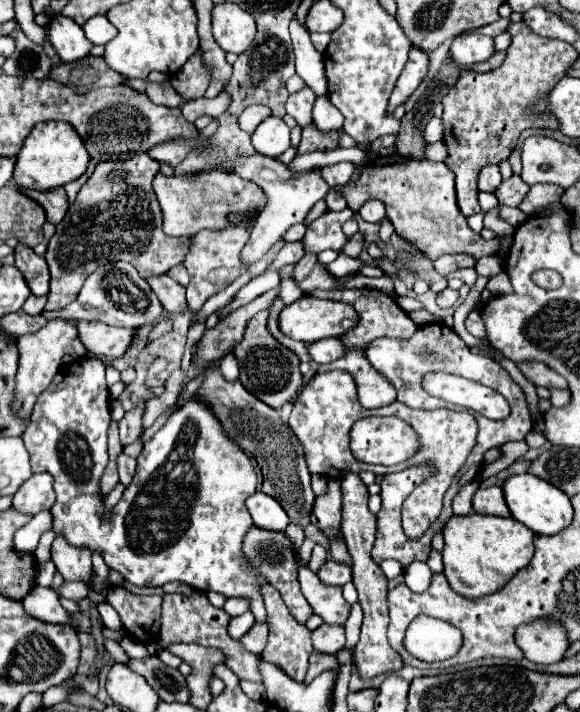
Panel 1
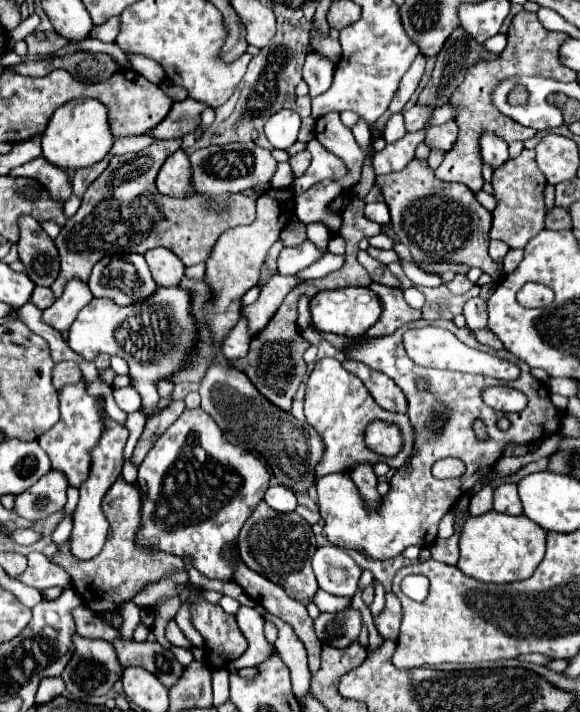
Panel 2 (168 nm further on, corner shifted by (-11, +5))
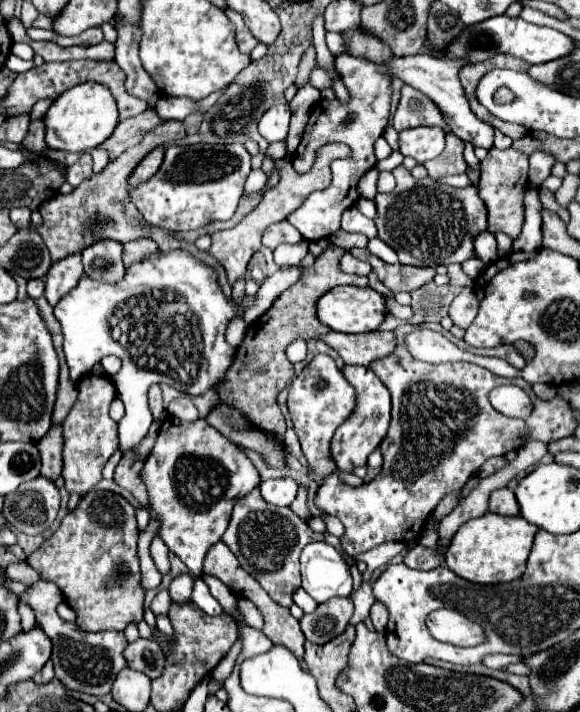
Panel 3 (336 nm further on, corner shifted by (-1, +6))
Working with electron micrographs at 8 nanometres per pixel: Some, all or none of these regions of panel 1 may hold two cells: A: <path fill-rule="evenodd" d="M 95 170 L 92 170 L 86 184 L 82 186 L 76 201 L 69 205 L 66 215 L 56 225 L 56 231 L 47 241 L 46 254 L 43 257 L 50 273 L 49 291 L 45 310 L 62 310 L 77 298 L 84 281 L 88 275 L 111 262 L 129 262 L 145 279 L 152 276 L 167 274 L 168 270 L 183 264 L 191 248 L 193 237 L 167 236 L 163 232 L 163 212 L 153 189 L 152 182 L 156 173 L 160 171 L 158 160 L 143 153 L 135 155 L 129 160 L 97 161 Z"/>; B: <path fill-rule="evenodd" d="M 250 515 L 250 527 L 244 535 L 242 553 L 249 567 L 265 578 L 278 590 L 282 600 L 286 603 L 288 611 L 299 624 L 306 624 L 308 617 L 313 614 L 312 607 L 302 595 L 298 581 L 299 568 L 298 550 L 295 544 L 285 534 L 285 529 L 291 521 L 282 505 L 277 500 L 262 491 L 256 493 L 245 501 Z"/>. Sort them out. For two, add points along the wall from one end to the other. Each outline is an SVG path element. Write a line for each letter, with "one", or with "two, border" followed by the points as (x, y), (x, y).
A: one
B: two, border (250, 522), (252, 521), (257, 526), (268, 530), (284, 531)

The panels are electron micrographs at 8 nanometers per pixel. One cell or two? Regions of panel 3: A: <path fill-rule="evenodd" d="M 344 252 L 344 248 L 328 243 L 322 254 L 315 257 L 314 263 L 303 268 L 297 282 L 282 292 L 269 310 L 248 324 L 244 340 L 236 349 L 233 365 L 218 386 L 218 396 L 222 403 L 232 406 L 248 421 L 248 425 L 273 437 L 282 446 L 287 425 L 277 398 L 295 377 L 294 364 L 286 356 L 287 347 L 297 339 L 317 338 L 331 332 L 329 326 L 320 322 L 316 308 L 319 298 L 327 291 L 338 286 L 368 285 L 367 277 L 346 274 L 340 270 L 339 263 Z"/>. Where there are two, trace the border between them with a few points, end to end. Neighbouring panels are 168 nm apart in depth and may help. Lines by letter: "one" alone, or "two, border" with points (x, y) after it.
A: one

